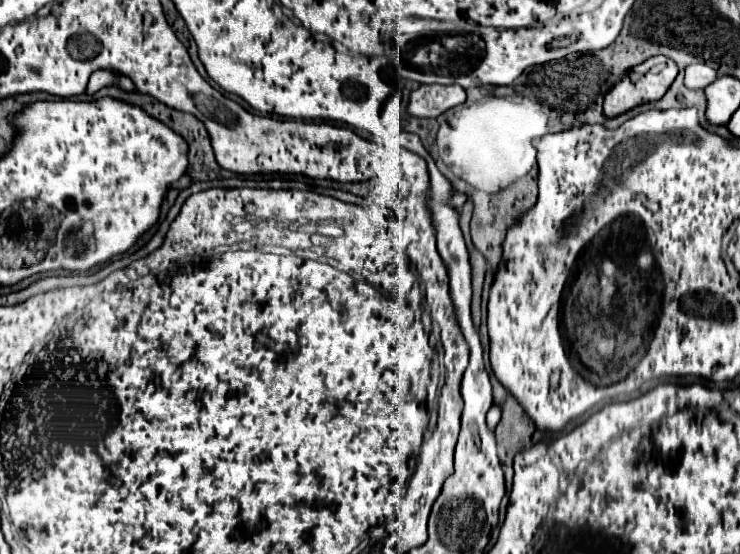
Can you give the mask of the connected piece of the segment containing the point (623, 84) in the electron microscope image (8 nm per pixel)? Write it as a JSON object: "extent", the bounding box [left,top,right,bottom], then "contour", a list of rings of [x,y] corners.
{"extent":[604,55,678,117],"contour":[[[664,55],[650,57],[626,75],[606,93],[604,115],[616,117],[646,101],[660,99],[678,75],[678,65]]]}

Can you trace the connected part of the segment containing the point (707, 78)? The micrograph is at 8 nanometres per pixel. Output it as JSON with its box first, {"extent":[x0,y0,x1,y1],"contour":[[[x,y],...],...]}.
{"extent":[686,63,716,89],"contour":[[[694,63],[686,67],[686,87],[694,87],[694,89],[702,89],[706,85],[710,85],[716,79],[716,71],[704,63]]]}

